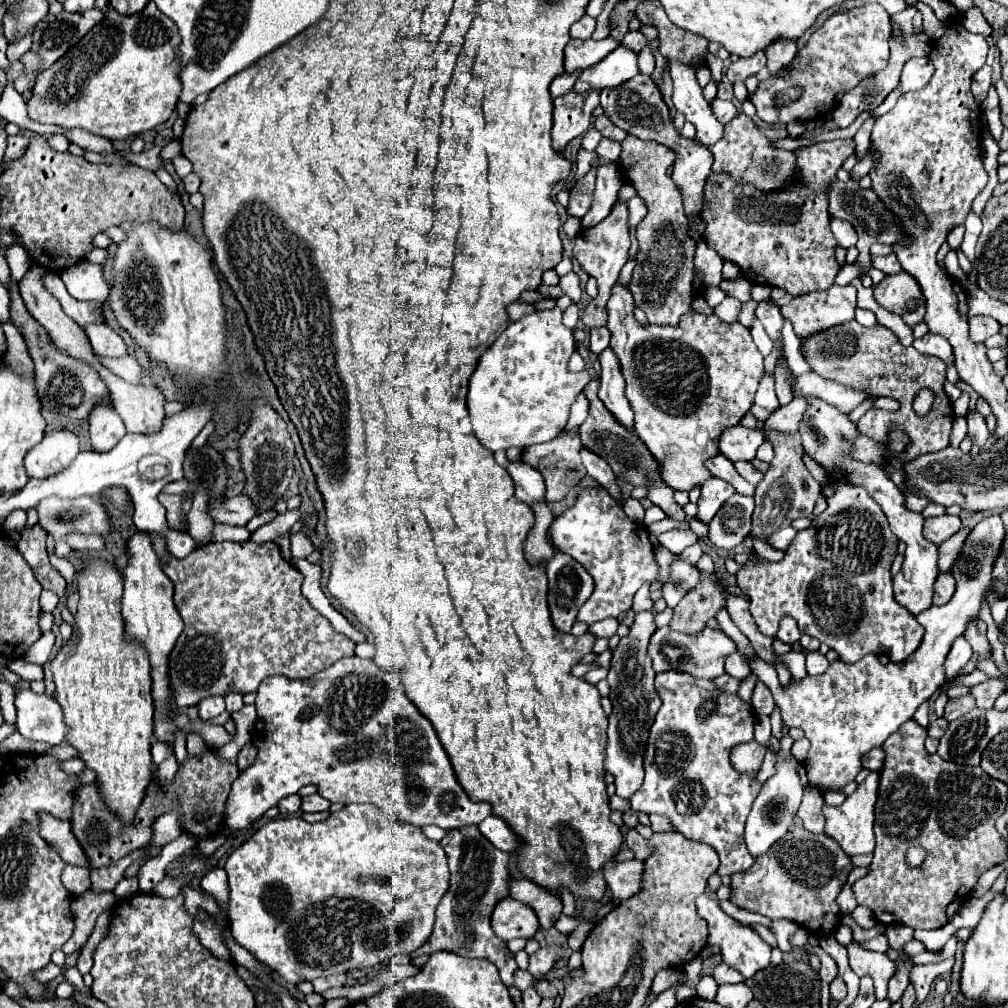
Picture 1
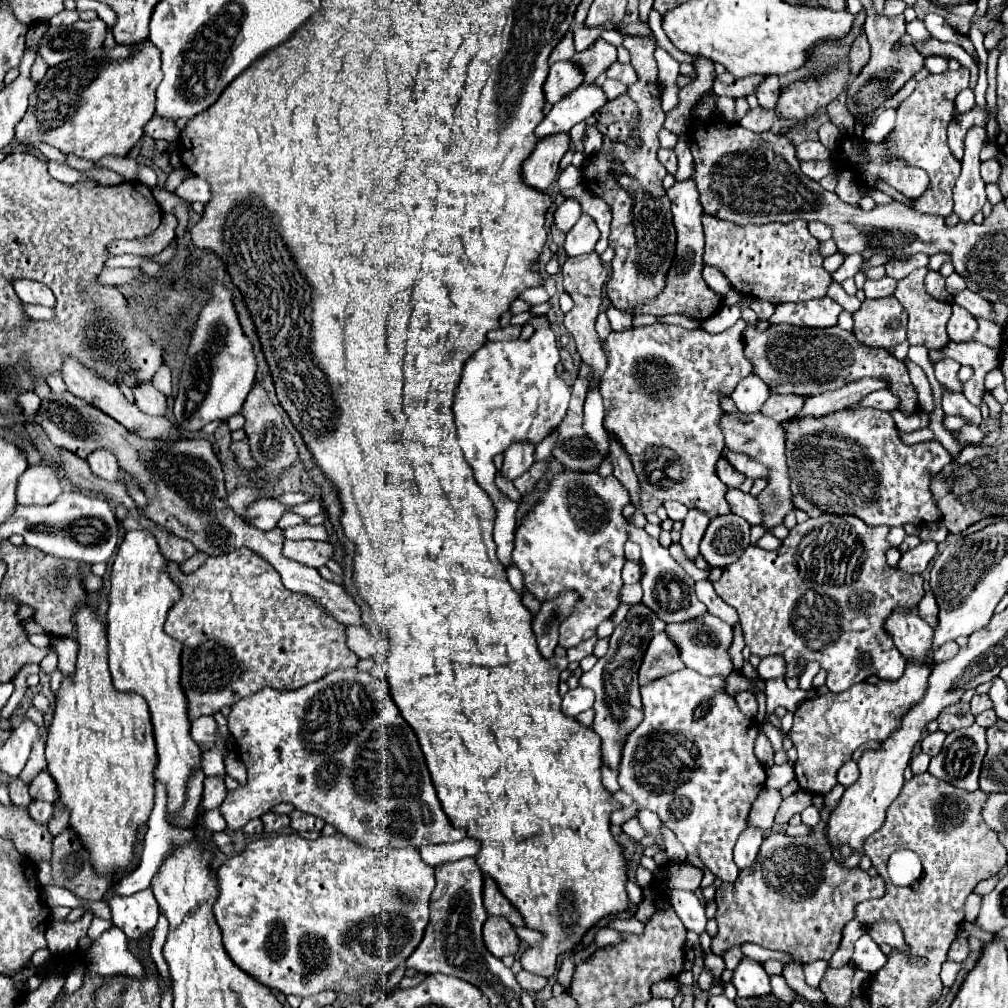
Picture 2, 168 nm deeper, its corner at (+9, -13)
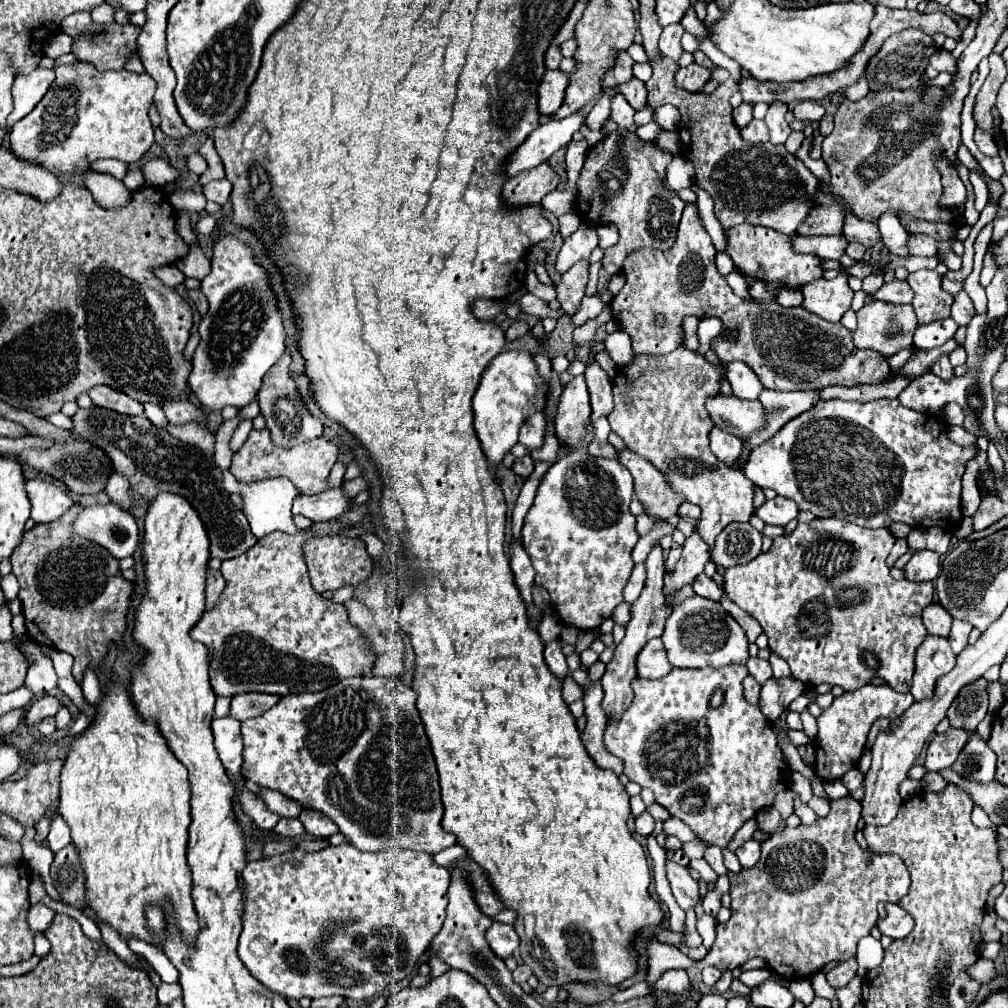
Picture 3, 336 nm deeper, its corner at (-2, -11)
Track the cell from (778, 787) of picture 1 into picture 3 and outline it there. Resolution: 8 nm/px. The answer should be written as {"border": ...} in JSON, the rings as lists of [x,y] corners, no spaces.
{"border":[[[751,838],[741,848],[737,848],[735,854],[737,854],[743,868],[753,868],[757,864],[757,860],[761,858],[761,842]]]}

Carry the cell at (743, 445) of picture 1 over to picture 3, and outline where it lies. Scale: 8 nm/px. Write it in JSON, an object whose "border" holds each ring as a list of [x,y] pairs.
{"border":[[[879,398],[879,400],[871,400],[871,402],[843,402],[843,400],[827,400],[827,402],[817,402],[811,410],[807,410],[805,414],[799,414],[797,418],[789,420],[773,438],[769,438],[767,442],[763,442],[761,446],[753,448],[749,454],[749,460],[743,466],[743,474],[757,486],[761,488],[771,488],[775,490],[779,496],[791,498],[797,502],[799,510],[809,510],[819,518],[827,518],[827,516],[835,516],[847,522],[853,522],[857,526],[863,528],[881,528],[881,526],[889,526],[893,522],[905,522],[911,528],[929,528],[929,526],[947,526],[947,530],[957,528],[957,524],[961,522],[963,514],[961,514],[961,476],[965,472],[965,464],[967,460],[971,460],[975,456],[975,446],[959,446],[949,442],[947,432],[945,432],[945,422],[941,418],[937,418],[935,414],[917,414],[915,410],[905,410],[905,406],[901,406],[895,400],[889,398]]]}

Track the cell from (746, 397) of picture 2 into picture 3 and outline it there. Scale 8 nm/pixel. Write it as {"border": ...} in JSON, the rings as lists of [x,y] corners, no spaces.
{"border":[[[729,362],[727,368],[729,368],[727,380],[733,388],[733,394],[741,400],[759,400],[763,384],[755,376],[755,372],[743,362]]]}

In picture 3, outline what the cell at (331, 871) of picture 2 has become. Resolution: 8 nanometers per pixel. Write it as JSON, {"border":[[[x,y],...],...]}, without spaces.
{"border":[[[349,842],[341,844],[341,846],[329,846],[325,850],[319,852],[305,852],[299,846],[293,846],[291,850],[271,856],[271,858],[261,858],[261,860],[253,860],[247,862],[247,866],[243,868],[243,898],[245,898],[245,906],[243,906],[243,914],[241,914],[241,922],[243,922],[243,930],[241,930],[241,938],[239,938],[239,958],[243,960],[243,964],[247,966],[247,970],[269,990],[285,996],[285,998],[321,998],[321,996],[345,996],[351,1000],[365,1000],[371,998],[379,992],[383,992],[387,986],[403,980],[405,976],[409,976],[417,964],[417,958],[427,950],[429,942],[435,938],[435,934],[441,930],[443,920],[445,920],[445,890],[449,888],[449,870],[445,870],[443,866],[437,866],[431,854],[423,854],[417,850],[407,850],[407,848],[397,848],[397,846],[389,846],[389,850],[383,852],[361,852],[355,846],[351,846]]]}

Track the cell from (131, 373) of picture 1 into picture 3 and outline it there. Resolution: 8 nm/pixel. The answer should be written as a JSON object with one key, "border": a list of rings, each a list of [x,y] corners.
{"border":[[[167,400],[163,404],[163,412],[171,424],[187,424],[187,422],[203,422],[203,412],[191,404],[189,400]]]}

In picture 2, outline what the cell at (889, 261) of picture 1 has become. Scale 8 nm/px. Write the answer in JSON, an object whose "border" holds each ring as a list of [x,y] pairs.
{"border":[[[884,276],[882,280],[876,280],[876,282],[866,280],[864,294],[866,294],[866,298],[886,298],[886,296],[894,294],[894,288],[896,288],[896,280]]]}

